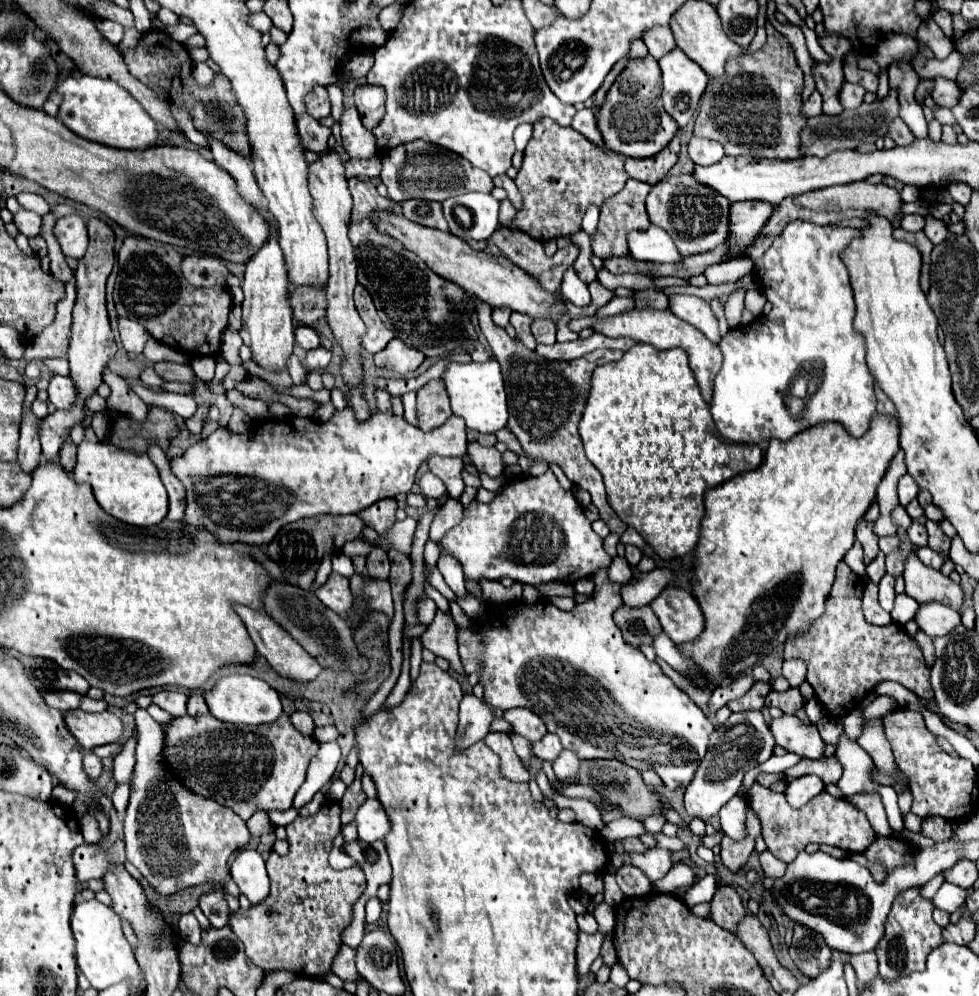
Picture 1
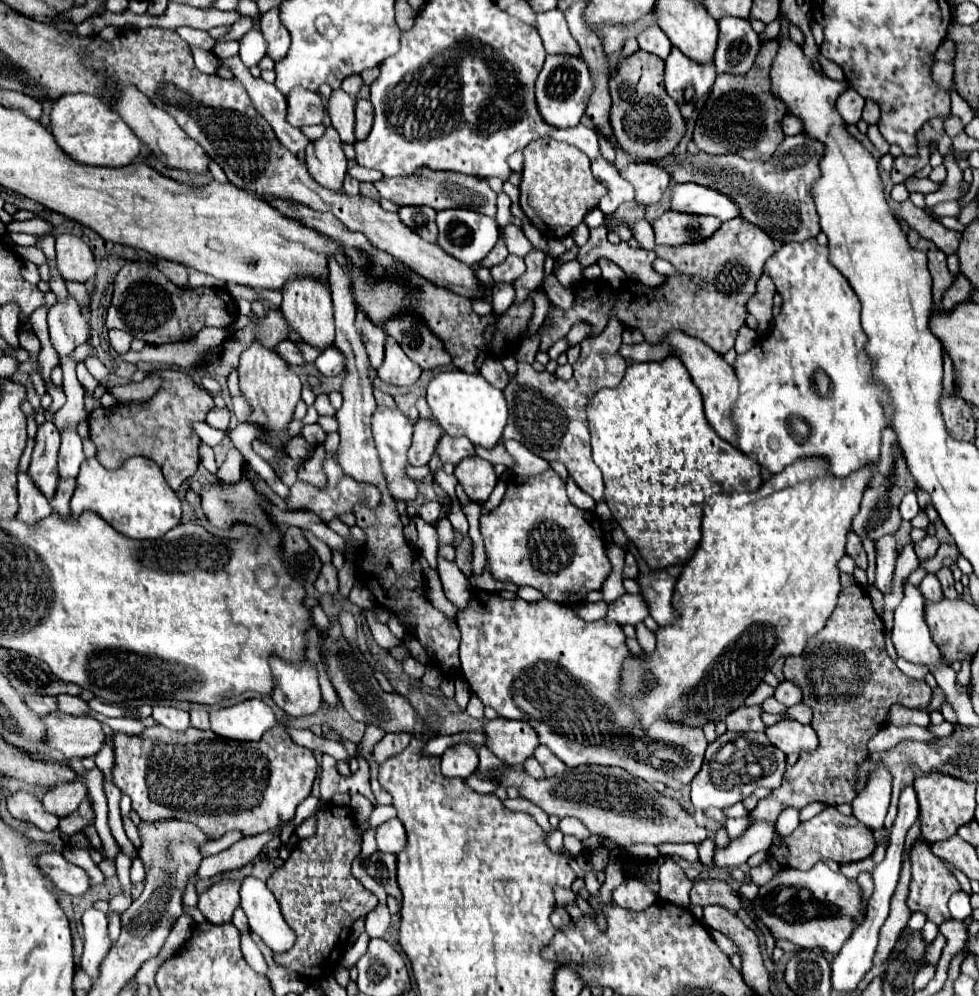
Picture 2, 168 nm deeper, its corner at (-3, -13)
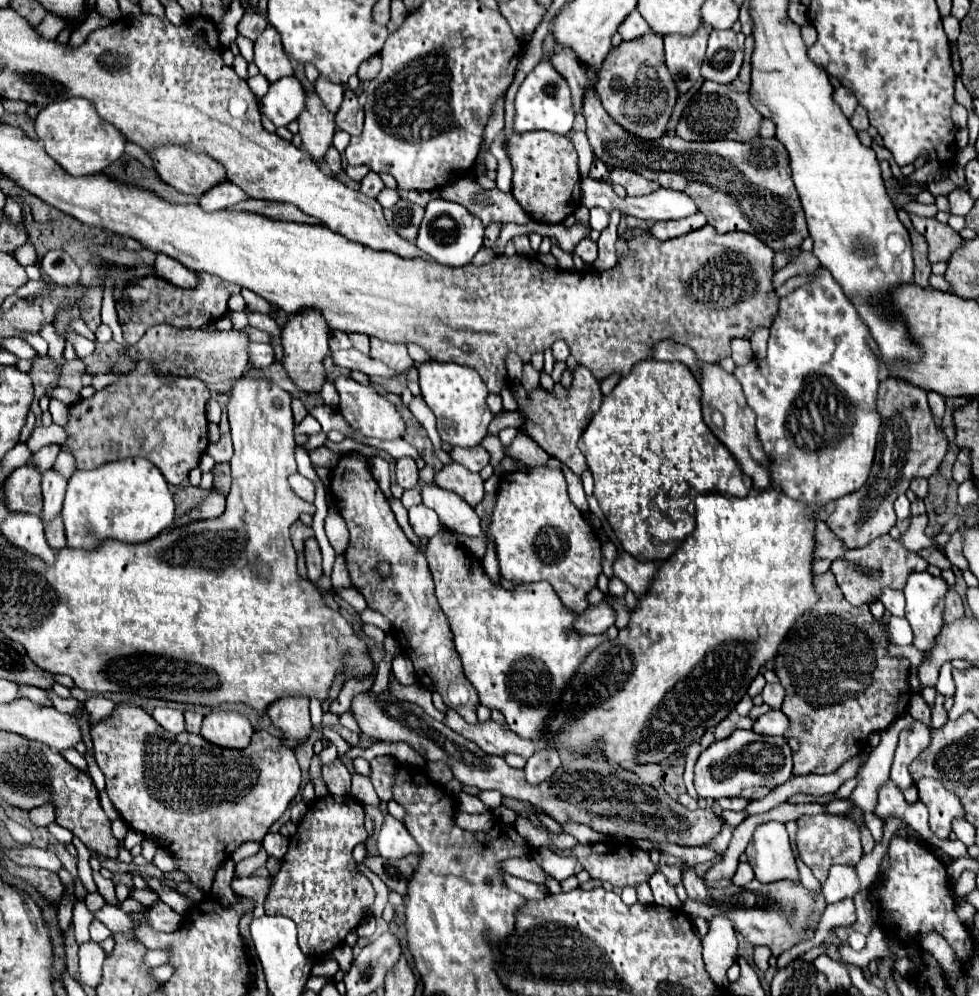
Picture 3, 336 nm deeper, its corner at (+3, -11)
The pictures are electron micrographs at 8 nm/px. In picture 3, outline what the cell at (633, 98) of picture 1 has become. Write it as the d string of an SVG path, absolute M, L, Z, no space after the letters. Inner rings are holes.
M647 33L639 39L623 41L619 47L613 47L603 61L603 67L597 73L597 79L599 81L595 83L595 91L597 91L597 97L601 99L605 111L613 119L617 119L617 123L621 123L621 127L625 127L631 135L637 135L641 139L659 139L665 133L667 121L671 117L671 109L673 109L679 93L677 93L675 81L663 61L663 37L661 35Z

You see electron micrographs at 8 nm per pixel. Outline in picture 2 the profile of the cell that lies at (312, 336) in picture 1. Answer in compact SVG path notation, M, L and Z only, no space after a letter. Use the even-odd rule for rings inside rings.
M287 339L287 341L281 341L281 343L277 345L277 349L279 349L281 357L283 357L283 359L285 359L289 365L303 365L303 363L305 363L303 355L299 353L299 347L297 347L297 343L293 343L291 339Z

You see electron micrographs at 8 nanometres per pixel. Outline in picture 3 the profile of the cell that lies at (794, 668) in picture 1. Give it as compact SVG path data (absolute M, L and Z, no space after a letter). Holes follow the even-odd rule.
M767 683L761 695L763 695L763 701L765 701L771 709L781 709L781 703L783 703L783 697L785 697L785 689L783 689L779 683L775 683L775 685Z

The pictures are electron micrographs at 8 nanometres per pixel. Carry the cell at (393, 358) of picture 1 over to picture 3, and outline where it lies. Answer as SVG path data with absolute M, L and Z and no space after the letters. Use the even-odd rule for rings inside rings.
M371 337L371 357L383 361L385 365L393 367L395 371L405 373L409 367L413 367L413 361L409 359L407 347L401 343L385 343L377 337Z

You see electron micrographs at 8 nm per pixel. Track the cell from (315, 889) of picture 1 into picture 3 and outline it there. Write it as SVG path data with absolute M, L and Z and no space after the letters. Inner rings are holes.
M325 795L319 797L299 821L297 833L289 839L289 851L281 859L281 871L275 875L273 887L265 899L267 915L283 915L295 921L299 931L299 947L305 955L325 955L337 945L341 945L349 931L357 929L363 913L375 901L375 891L371 881L357 869L353 859L355 845L367 839L367 831L363 825L363 805L349 795Z

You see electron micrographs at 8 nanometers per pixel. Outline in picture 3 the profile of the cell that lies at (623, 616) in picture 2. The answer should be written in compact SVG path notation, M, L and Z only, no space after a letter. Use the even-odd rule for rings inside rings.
M603 601L599 605L589 605L587 611L583 611L577 617L573 629L581 635L603 635L613 623L615 623L615 611L609 607L607 601Z

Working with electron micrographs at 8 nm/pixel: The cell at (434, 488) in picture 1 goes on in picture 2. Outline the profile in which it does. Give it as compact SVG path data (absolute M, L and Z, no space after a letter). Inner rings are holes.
M429 501L429 503L425 503L421 507L421 511L417 515L423 517L427 523L433 523L435 525L437 519L439 519L439 515L441 515L441 509L443 509L443 505L439 501Z

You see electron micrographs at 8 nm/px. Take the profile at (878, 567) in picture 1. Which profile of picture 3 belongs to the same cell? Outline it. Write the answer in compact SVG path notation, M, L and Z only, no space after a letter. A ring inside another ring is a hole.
M883 589L881 603L885 605L885 609L887 609L891 615L897 615L897 617L903 617L903 615L905 615L905 597L903 597L903 591Z

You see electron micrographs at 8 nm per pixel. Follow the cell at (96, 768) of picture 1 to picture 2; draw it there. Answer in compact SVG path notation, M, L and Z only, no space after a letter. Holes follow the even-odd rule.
M77 779L71 783L63 783L53 787L51 791L47 791L43 795L43 805L47 811L65 817L71 815L73 811L77 811L77 807L87 799L87 785Z

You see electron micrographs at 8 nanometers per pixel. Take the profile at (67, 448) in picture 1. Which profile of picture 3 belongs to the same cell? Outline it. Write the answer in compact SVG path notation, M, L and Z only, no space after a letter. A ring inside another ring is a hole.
M57 517L57 519L45 529L45 539L47 539L47 545L49 545L53 551L61 551L63 547L67 547L61 517Z

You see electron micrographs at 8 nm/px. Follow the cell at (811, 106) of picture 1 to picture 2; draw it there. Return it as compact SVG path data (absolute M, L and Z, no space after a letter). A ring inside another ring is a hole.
M789 113L787 117L783 117L783 133L785 135L799 135L799 133L803 133L803 121Z

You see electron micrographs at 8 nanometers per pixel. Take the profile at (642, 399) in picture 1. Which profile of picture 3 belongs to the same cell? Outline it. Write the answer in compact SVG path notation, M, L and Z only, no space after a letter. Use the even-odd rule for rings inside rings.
M655 359L635 363L631 373L627 377L623 377L607 397L603 397L603 405L593 415L593 419L589 421L587 429L583 431L583 435L579 439L579 445L581 445L579 449L587 457L587 465L593 473L593 479L595 479L593 495L599 501L601 511L605 513L607 521L611 523L617 539L621 541L621 547L629 555L633 555L637 559L643 559L643 561L665 561L667 557L673 555L673 551L681 545L681 541L695 529L695 499L697 499L697 495L701 495L701 493L721 493L721 489L719 489L721 481L723 481L723 493L727 493L727 495L747 497L747 493L751 491L751 479L739 469L739 465L735 463L735 459L727 451L727 447L705 425L703 415L701 415L701 385L697 383L697 379L689 371L689 367L681 365L681 363L667 363L667 361L655 361Z

